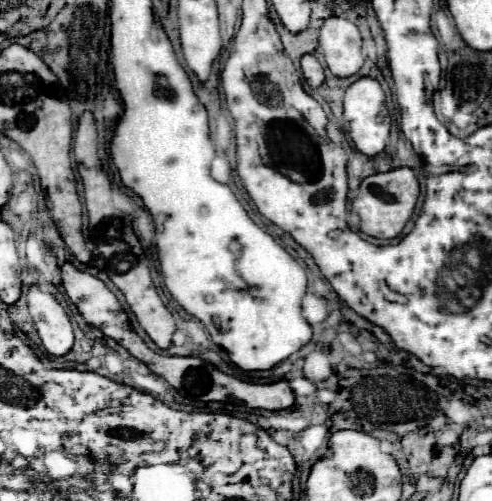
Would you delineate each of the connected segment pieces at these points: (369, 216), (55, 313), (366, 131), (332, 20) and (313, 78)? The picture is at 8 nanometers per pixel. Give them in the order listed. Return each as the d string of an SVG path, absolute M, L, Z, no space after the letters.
M399 167L387 173L377 173L361 181L359 193L351 203L351 209L359 215L359 229L365 235L377 237L377 239L393 239L397 237L405 223L409 221L415 203L419 197L419 183L409 167Z
M31 287L27 293L27 303L47 353L57 357L69 353L73 347L73 327L65 309L55 301L55 297Z
M361 77L359 81L355 81L353 85L347 87L343 105L345 105L343 117L349 123L349 135L355 143L355 147L369 157L381 153L387 145L387 139L389 139L391 119L389 119L389 111L385 107L385 93L383 93L379 81L375 81L371 77Z
M329 17L319 33L327 67L337 77L351 77L363 65L359 29L341 17Z
M303 55L301 59L301 71L303 71L303 77L307 79L307 83L315 89L323 83L325 79L325 73L323 73L323 67L321 63L315 59L315 55Z

